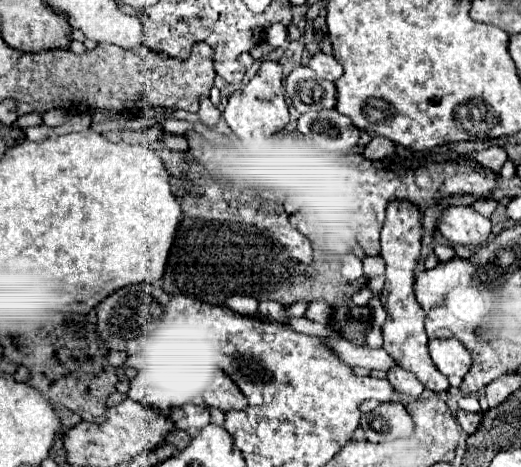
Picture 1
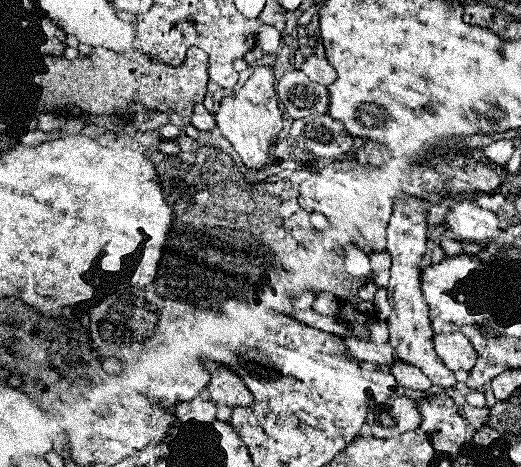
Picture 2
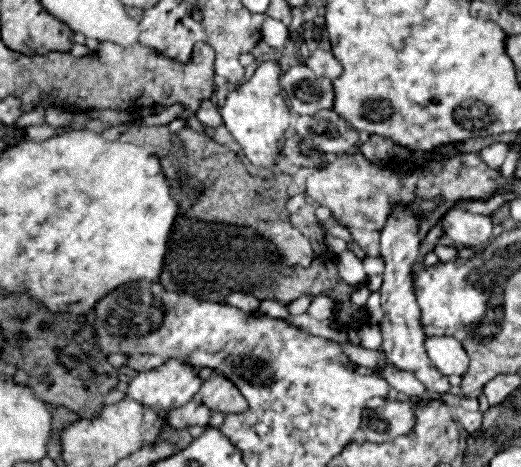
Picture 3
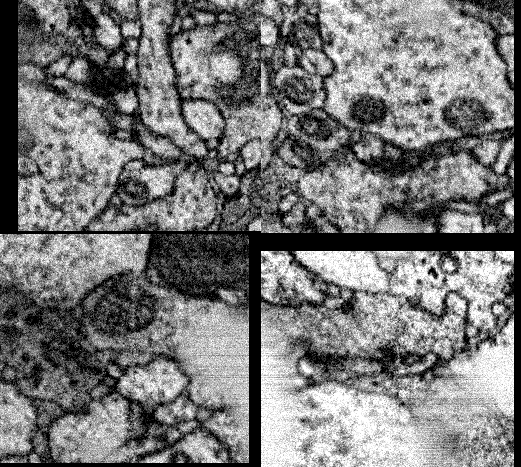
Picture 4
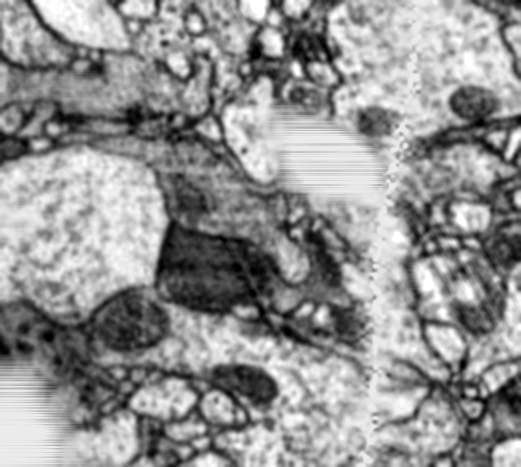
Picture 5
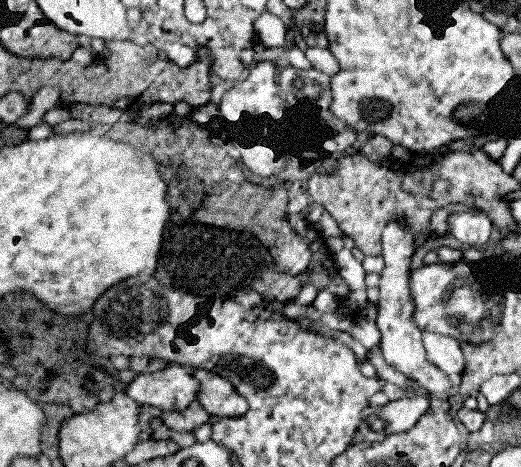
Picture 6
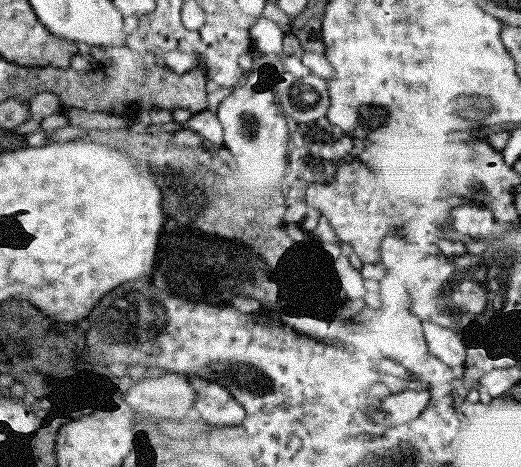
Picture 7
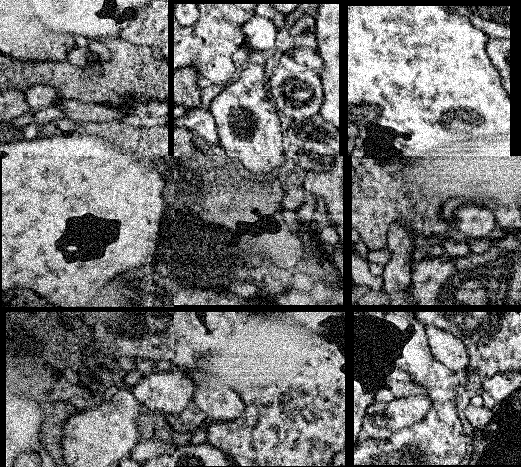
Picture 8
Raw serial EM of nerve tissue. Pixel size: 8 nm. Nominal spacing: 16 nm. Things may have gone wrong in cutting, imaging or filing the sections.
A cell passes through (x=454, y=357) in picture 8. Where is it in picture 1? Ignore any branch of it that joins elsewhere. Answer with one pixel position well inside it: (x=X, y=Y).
(x=453, y=358)

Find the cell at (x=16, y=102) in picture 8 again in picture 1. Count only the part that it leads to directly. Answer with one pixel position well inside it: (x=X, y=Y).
(x=6, y=112)

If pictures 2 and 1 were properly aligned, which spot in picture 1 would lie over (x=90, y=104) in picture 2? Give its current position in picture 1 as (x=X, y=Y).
(x=96, y=99)

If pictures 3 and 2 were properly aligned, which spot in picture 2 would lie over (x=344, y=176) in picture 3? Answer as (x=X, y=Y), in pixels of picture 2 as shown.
(x=338, y=182)

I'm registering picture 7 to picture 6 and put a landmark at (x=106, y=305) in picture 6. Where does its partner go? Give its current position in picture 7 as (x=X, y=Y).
(x=104, y=312)

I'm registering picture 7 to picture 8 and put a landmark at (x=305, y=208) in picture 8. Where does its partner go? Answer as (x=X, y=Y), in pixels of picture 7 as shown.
(x=308, y=222)

